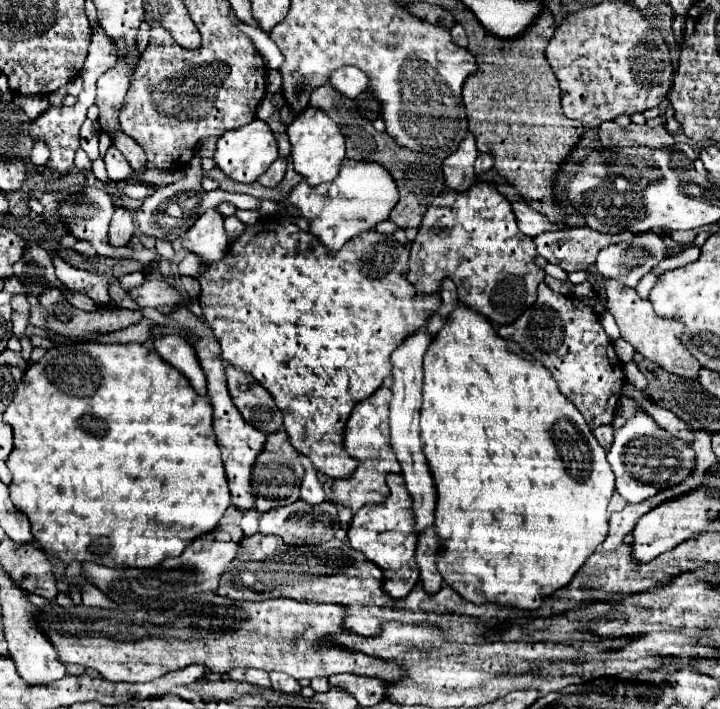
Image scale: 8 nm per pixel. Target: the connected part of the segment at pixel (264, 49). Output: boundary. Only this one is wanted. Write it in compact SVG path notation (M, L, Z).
M233 10L232 21L243 33L252 39L268 69L278 69L282 65L284 56L280 53L280 50L272 41L269 34L254 26L245 25L245 23L236 17Z

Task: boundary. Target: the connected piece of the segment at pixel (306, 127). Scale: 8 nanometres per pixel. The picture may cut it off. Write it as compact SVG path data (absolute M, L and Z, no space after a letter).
M306 107L306 111L302 111L302 117L296 117L288 125L288 139L292 147L290 157L294 171L302 175L302 179L310 187L316 187L320 183L330 183L336 179L340 171L340 163L344 159L344 137L340 133L340 127L326 113L314 107Z

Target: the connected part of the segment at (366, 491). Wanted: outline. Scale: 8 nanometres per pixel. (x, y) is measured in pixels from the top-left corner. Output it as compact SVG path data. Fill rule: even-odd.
M380 387L374 395L360 401L348 423L346 423L346 441L344 447L350 457L358 461L356 471L348 479L334 481L328 499L332 499L336 505L350 507L352 511L358 511L366 503L382 503L388 495L386 475L388 473L400 473L400 463L392 451L390 445L390 431L388 431L388 405L392 399L392 391L388 387Z

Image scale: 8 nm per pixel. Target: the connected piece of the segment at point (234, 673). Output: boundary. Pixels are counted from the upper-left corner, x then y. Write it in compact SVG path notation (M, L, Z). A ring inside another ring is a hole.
M232 669L228 673L228 677L234 679L234 681L246 681L246 683L252 683L252 685L258 685L258 687L264 687L264 689L270 687L268 673L260 671L260 669Z

